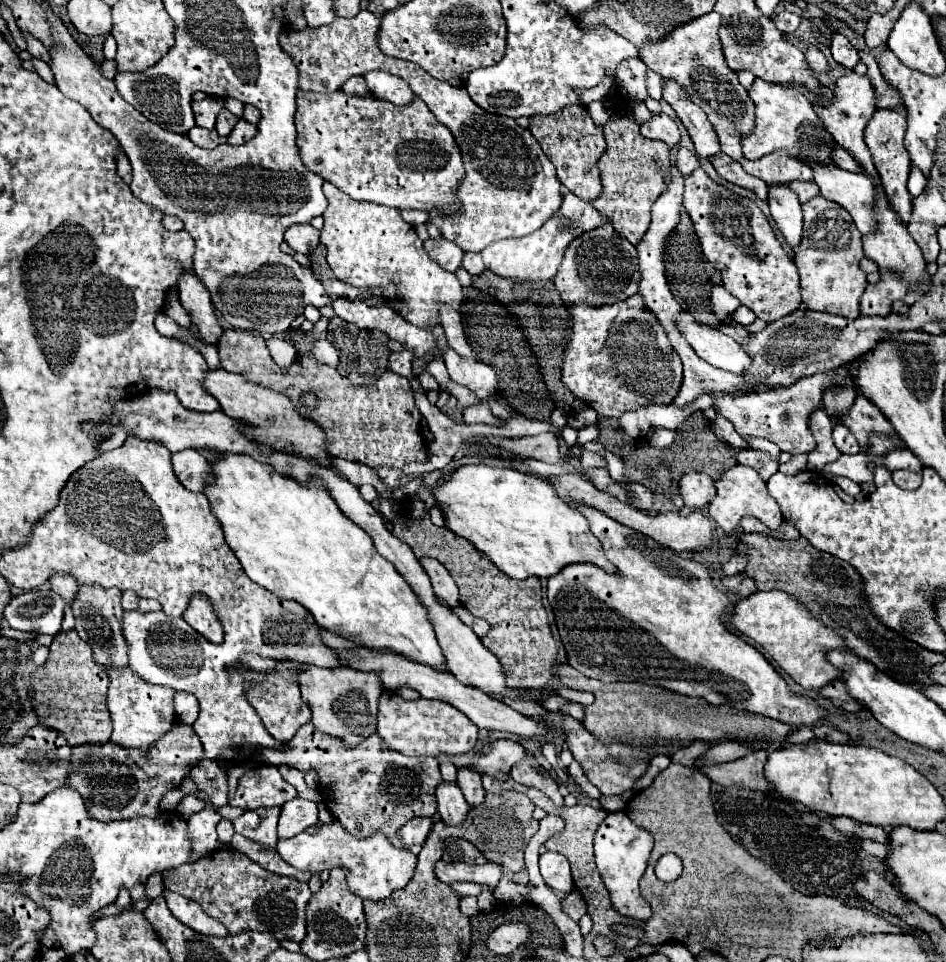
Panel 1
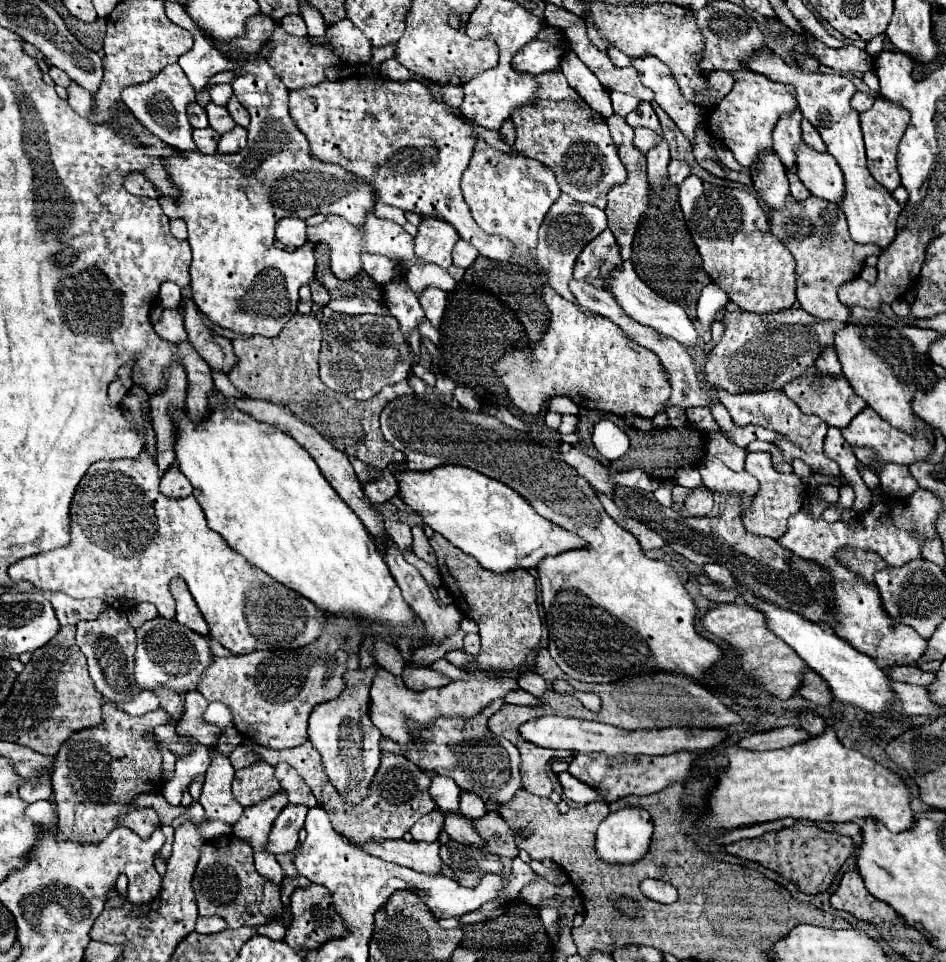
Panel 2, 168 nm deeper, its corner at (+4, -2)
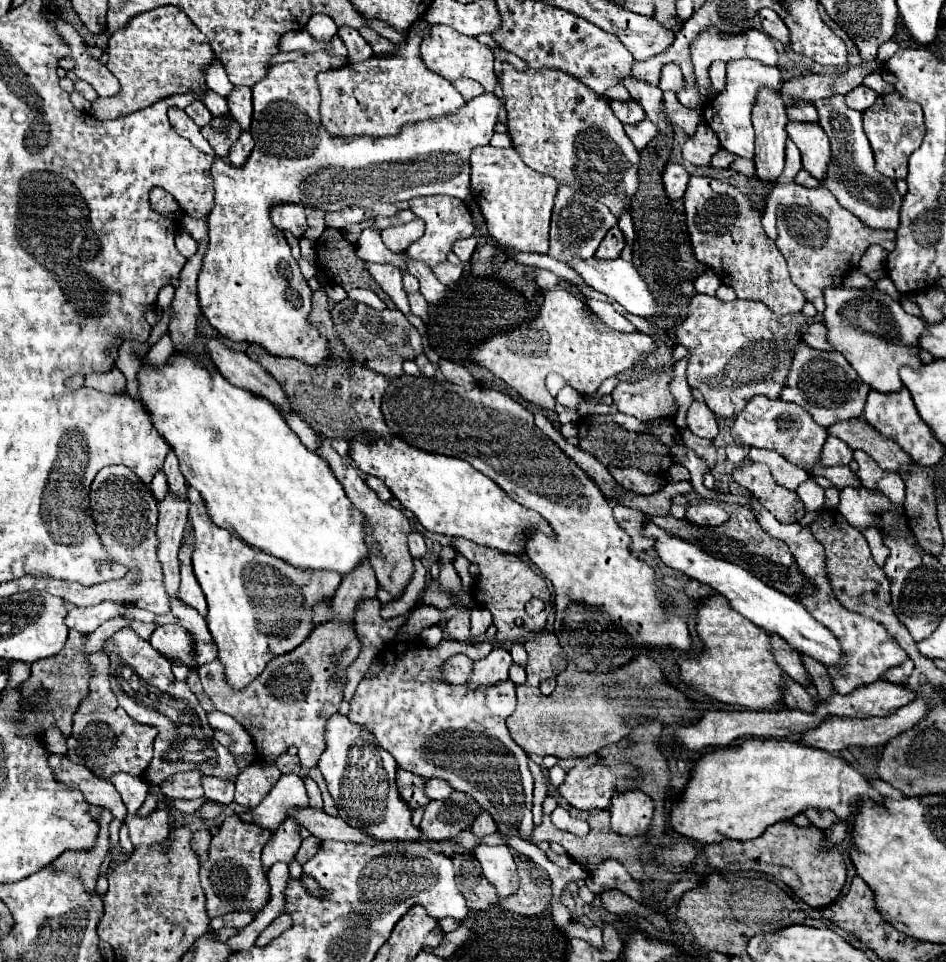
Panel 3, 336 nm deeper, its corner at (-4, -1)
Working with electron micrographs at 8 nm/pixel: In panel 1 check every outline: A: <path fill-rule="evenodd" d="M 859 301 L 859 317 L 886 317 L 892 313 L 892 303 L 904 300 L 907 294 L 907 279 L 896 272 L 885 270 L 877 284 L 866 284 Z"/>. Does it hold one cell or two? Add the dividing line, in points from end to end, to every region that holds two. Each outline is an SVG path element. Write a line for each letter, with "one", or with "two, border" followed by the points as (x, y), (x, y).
A: one

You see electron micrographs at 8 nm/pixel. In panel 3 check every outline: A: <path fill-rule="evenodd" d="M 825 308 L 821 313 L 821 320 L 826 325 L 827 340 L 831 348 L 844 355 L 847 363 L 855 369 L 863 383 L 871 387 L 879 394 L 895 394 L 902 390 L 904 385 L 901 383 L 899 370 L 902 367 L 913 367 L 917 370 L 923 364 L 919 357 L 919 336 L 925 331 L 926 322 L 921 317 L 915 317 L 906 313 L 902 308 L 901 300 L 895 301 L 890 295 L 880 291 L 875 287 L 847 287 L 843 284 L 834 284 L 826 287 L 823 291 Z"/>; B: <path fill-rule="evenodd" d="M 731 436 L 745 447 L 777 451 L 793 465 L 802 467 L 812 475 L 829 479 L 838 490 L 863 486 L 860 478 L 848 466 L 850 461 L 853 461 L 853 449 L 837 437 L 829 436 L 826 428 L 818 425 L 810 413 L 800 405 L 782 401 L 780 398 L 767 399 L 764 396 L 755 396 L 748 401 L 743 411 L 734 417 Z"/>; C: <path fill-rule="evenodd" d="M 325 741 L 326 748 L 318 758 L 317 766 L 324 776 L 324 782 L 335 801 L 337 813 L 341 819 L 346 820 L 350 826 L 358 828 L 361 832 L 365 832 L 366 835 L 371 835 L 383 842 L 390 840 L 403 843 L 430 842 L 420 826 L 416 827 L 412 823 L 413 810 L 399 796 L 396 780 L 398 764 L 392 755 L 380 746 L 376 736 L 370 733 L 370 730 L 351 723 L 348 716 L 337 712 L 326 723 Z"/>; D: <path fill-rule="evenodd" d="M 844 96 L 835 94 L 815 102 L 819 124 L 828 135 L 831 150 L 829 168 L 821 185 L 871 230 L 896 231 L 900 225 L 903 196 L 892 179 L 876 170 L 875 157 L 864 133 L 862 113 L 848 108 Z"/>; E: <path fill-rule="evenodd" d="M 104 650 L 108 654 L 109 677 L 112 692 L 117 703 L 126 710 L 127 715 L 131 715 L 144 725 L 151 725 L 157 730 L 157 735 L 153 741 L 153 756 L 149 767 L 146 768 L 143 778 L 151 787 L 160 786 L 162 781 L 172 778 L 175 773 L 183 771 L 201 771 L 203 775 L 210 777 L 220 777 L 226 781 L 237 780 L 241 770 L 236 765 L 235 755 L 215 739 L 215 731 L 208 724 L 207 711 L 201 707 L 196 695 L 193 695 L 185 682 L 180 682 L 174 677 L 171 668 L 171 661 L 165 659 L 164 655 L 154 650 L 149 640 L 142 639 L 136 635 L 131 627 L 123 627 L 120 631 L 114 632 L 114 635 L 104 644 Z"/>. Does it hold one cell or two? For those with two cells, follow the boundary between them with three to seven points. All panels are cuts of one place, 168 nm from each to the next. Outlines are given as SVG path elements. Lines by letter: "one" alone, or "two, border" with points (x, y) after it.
A: one
B: two, border (829, 436), (822, 445), (819, 461), (826, 466), (847, 466)
C: one
D: one
E: one

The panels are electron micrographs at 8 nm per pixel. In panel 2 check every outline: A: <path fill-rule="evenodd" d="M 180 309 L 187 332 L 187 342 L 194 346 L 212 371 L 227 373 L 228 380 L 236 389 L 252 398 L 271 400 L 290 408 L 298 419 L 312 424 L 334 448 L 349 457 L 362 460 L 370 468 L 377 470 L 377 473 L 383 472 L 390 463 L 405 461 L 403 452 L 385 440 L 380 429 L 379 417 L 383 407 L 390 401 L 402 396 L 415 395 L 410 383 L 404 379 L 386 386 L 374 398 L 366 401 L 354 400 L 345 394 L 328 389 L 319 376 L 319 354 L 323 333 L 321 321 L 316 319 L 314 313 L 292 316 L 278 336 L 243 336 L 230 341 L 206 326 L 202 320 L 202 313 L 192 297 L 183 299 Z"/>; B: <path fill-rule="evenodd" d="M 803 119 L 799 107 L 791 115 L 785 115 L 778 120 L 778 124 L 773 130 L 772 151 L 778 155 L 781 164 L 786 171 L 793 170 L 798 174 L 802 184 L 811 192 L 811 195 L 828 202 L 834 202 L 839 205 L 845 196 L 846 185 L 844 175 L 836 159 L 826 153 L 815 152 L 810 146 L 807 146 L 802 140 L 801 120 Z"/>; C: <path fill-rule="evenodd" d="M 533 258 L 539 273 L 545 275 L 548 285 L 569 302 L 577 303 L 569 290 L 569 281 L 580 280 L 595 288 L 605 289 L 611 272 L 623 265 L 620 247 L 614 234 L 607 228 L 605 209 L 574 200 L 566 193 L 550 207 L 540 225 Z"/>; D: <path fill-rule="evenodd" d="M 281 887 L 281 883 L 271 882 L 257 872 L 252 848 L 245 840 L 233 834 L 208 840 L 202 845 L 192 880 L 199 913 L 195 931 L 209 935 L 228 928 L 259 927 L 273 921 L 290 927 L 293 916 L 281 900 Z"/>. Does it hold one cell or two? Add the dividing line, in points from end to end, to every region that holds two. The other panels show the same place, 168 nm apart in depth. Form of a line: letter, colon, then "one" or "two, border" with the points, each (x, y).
A: two, border (231, 341), (235, 363), (227, 373)
B: two, border (802, 140), (795, 148), (795, 170)
C: two, border (606, 226), (577, 255), (572, 271), (573, 278)
D: two, border (199, 916), (219, 915), (228, 927)

